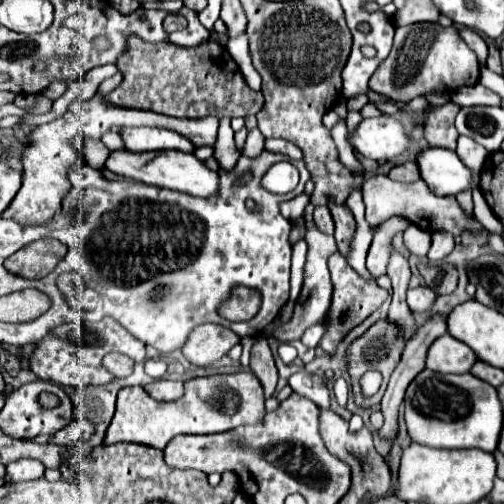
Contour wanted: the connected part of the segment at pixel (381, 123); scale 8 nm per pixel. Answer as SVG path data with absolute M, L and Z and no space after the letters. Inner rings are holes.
M391 115L363 119L357 129L347 137L347 141L353 151L375 161L397 159L407 147L405 129Z

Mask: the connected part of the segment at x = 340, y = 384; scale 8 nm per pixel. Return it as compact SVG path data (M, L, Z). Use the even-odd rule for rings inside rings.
M338 378L334 383L333 391L338 404L345 407L350 392L350 387L347 381L343 378Z

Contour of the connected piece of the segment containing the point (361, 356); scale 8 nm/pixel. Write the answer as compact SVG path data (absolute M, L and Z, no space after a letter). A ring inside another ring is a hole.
M379 319L375 325L371 325L361 337L357 337L349 349L347 349L347 371L351 375L351 391L353 391L353 399L355 399L355 405L361 407L361 409L371 409L375 405L379 405L381 397L383 397L383 391L385 391L385 385L391 377L391 371L397 367L399 359L401 359L401 353L403 353L403 347L405 347L405 337L403 337L403 331L389 319ZM369 369L375 369L383 375L383 387L381 391L371 397L371 399L365 399L361 395L361 389L359 389L359 377L369 371Z

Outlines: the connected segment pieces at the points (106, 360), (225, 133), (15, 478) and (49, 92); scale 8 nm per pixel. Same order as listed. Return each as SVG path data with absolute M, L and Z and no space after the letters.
M109 353L103 357L103 365L115 375L115 377L127 377L133 373L133 361L127 359L127 355L121 353Z
M221 119L219 123L219 139L215 143L215 159L219 161L219 165L223 169L233 169L233 165L237 163L237 159L241 157L239 149L235 147L235 139L233 139L233 129L231 129L231 119Z
M19 459L15 463L7 465L7 475L5 483L19 483L19 481L31 481L43 477L45 467L41 461L35 459Z
M53 81L52 83L50 83L47 89L44 89L42 91L42 94L52 101L55 101L56 99L61 97L61 95L63 95L66 90L67 83L65 81Z

